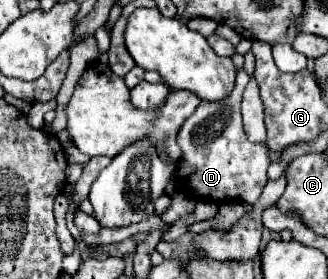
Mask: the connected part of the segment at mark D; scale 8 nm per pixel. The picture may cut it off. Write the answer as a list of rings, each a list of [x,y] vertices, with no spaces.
[[[238,70],[232,96],[222,100],[222,104],[208,104],[206,100],[200,102],[196,112],[186,120],[186,126],[182,126],[182,130],[178,132],[178,144],[184,156],[176,174],[180,180],[184,180],[184,188],[188,188],[200,200],[240,200],[252,204],[254,200],[258,200],[262,188],[268,182],[268,148],[266,144],[252,144],[250,140],[246,140],[242,128],[240,102],[246,84],[248,74],[244,70]]]

